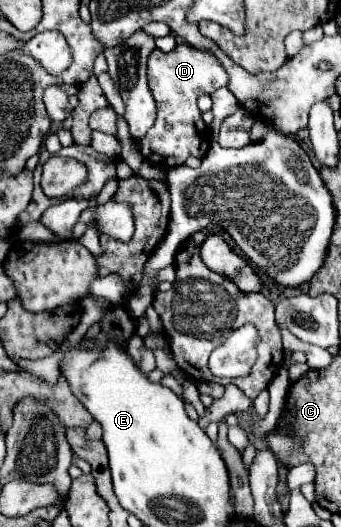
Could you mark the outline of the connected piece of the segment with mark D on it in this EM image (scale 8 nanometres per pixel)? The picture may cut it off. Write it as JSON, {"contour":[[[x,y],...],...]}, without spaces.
{"contour":[[[180,44],[172,52],[154,50],[148,58],[148,86],[156,101],[157,116],[154,126],[142,140],[138,140],[138,150],[144,160],[170,170],[182,166],[188,156],[204,158],[210,148],[210,132],[202,120],[196,100],[202,94],[212,94],[226,84],[228,74],[220,66],[220,62],[206,50],[196,50],[188,44]]]}

